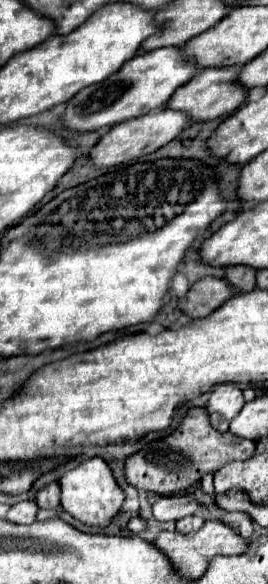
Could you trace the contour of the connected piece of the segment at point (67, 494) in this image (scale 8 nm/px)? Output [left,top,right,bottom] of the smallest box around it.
[59,458,125,528]

